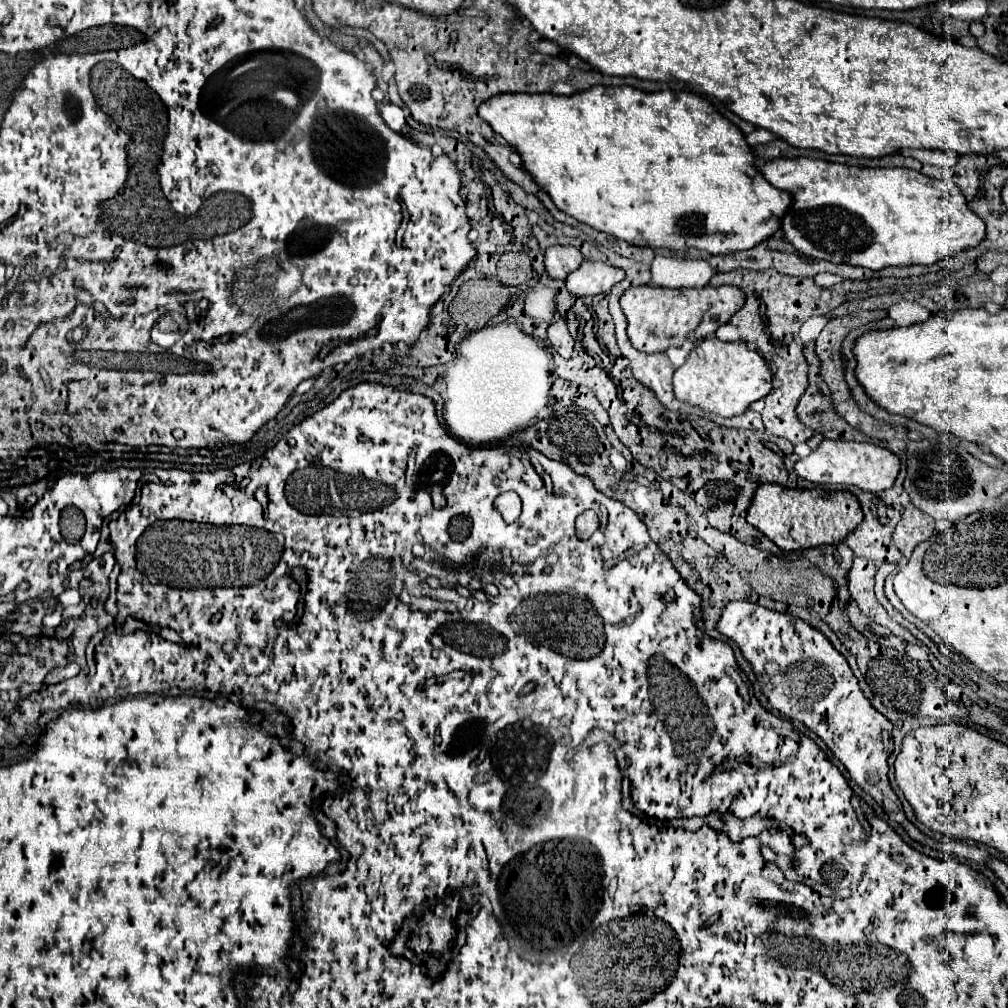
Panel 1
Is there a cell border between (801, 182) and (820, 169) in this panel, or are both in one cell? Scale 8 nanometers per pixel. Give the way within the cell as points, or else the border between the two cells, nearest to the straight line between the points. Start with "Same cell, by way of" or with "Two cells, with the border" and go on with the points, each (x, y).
Same cell, by way of (810, 175)

